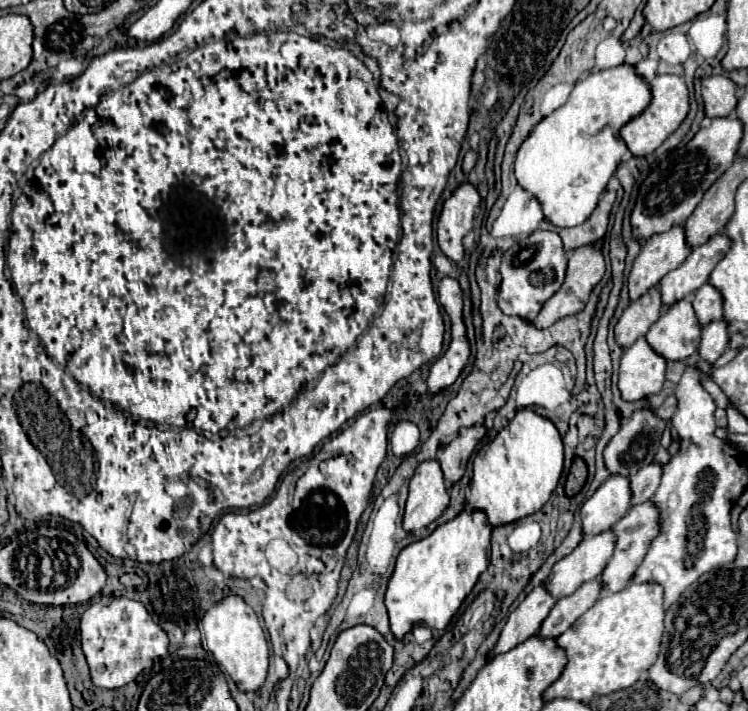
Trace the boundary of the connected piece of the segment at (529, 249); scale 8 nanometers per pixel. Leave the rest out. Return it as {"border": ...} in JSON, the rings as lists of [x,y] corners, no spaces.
{"border":[[[537,230],[525,240],[515,242],[501,262],[501,286],[499,286],[499,308],[505,314],[529,318],[537,316],[545,300],[549,300],[563,284],[567,274],[567,252],[563,250],[563,240],[553,230]]]}

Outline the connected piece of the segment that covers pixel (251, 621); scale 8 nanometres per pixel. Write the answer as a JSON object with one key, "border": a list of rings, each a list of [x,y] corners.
{"border":[[[227,596],[219,604],[207,610],[201,620],[207,650],[213,654],[215,662],[231,676],[241,692],[257,692],[267,678],[269,666],[269,646],[259,624],[257,614],[239,596]]]}

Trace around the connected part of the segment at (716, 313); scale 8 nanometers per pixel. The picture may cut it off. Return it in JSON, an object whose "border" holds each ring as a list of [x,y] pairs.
{"border":[[[705,282],[693,296],[691,296],[693,308],[697,312],[697,318],[701,324],[709,324],[723,318],[723,296],[721,292]]]}

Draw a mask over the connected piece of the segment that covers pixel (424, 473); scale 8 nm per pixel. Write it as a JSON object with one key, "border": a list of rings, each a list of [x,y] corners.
{"border":[[[425,460],[417,466],[409,482],[409,498],[403,514],[407,532],[421,530],[437,520],[449,506],[449,492],[437,460]]]}

